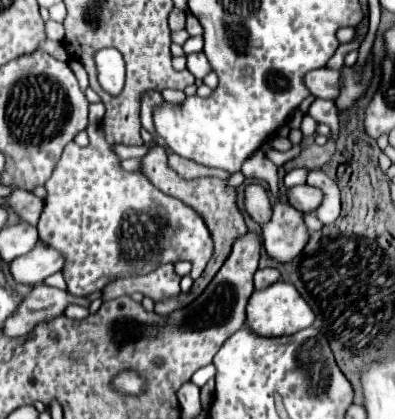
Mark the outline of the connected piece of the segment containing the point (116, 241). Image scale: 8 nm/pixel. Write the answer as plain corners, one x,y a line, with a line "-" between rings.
88,125
86,131
90,135
90,145
76,147
76,143
70,143
64,149
62,159
58,161
52,177
46,181
48,197
44,199
44,211
38,223
40,239
44,239
50,247
64,255
62,273
68,291
72,295
90,295
94,291
104,289
116,279
130,277
132,273
144,275
168,261
178,261
178,243
182,243
182,259
192,261
189,275
193,280
200,277
212,255
212,237
202,217
192,207
158,191
144,173
126,173
120,167
120,159
114,155
112,147
104,141
100,125

